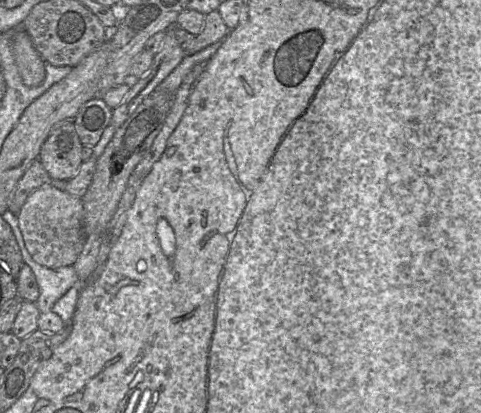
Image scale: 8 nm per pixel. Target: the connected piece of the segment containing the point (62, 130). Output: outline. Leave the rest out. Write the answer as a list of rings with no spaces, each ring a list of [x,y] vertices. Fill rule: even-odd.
[[[74,119],[57,123],[42,144],[38,159],[52,180],[70,180],[81,164],[82,143]]]

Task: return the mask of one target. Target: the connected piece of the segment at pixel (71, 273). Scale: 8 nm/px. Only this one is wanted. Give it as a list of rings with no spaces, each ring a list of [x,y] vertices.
[[[7,210],[1,216],[12,229],[22,254],[23,263],[31,268],[36,277],[40,292],[35,302],[36,306],[41,313],[52,311],[53,305],[71,287],[81,283],[74,267],[71,265],[50,269],[35,262],[25,246],[17,215]]]

